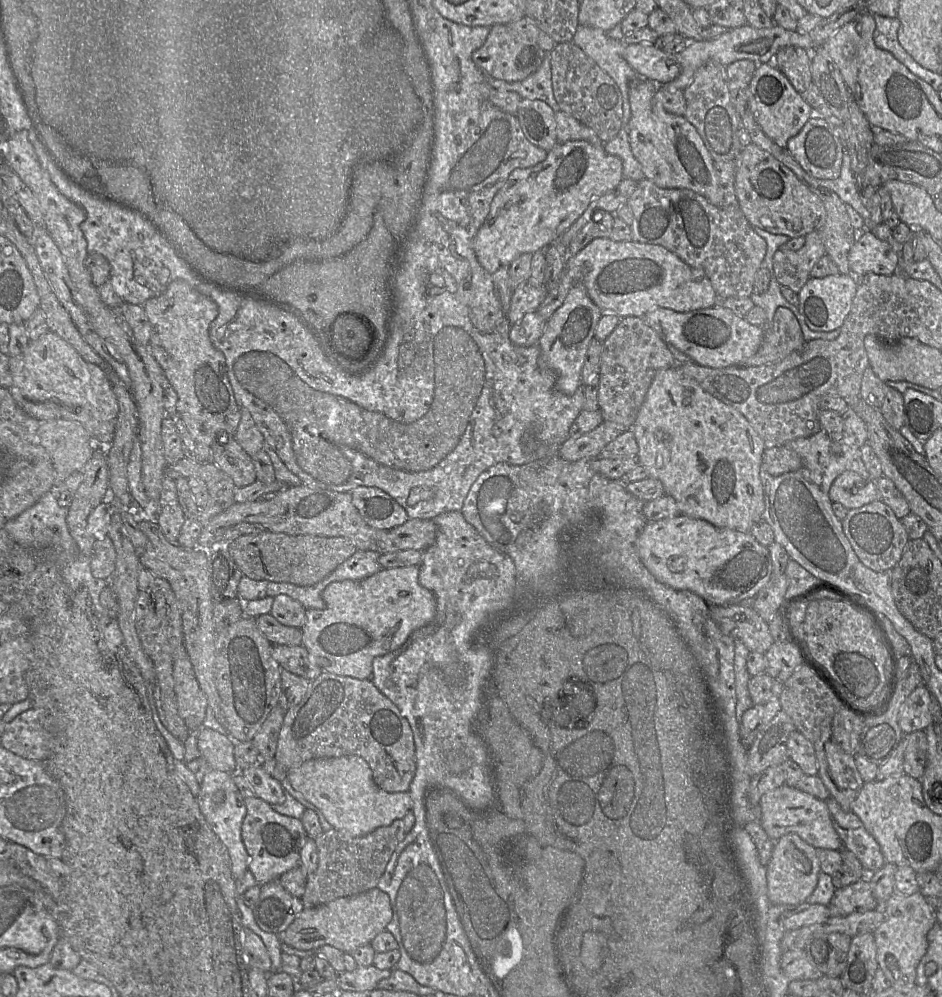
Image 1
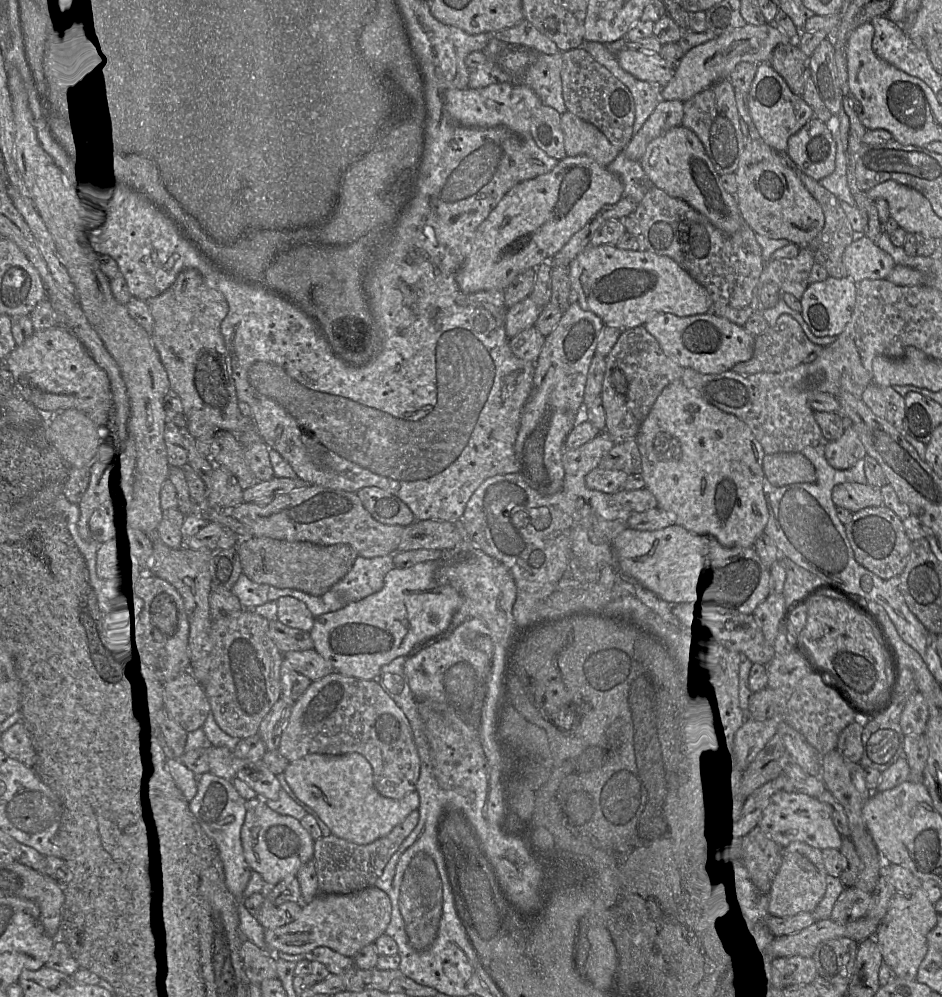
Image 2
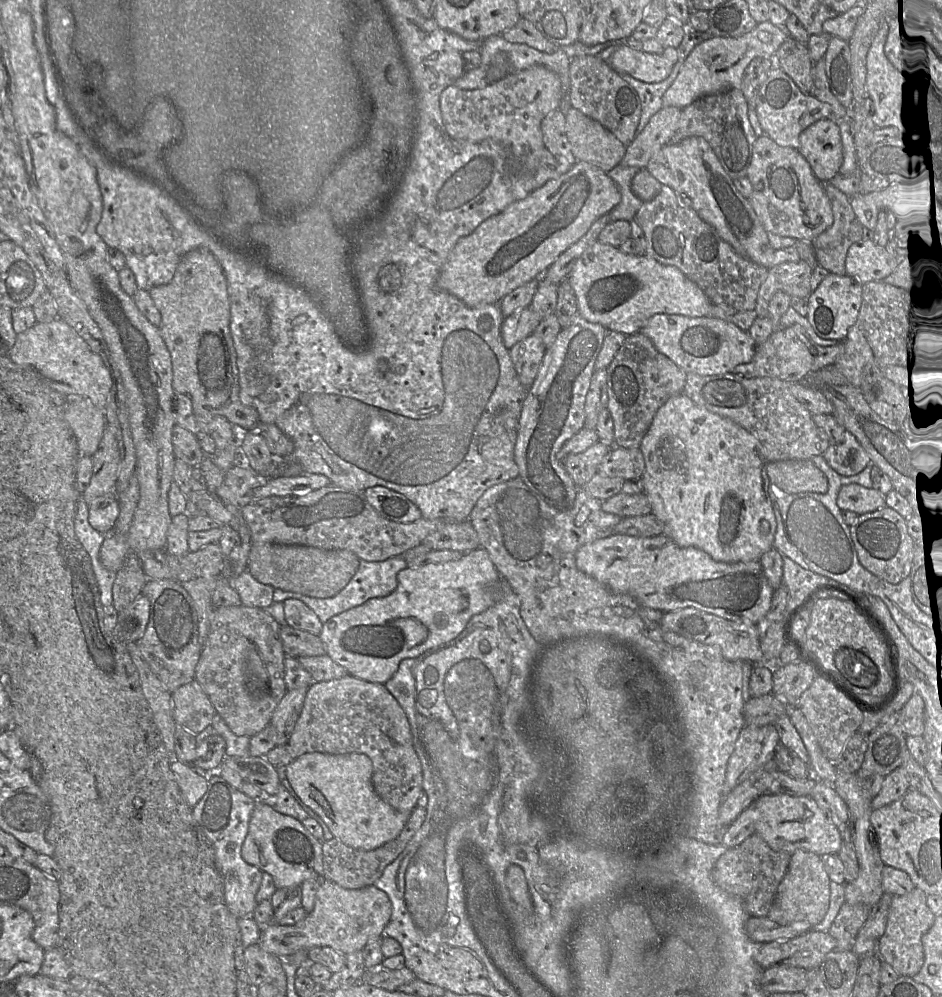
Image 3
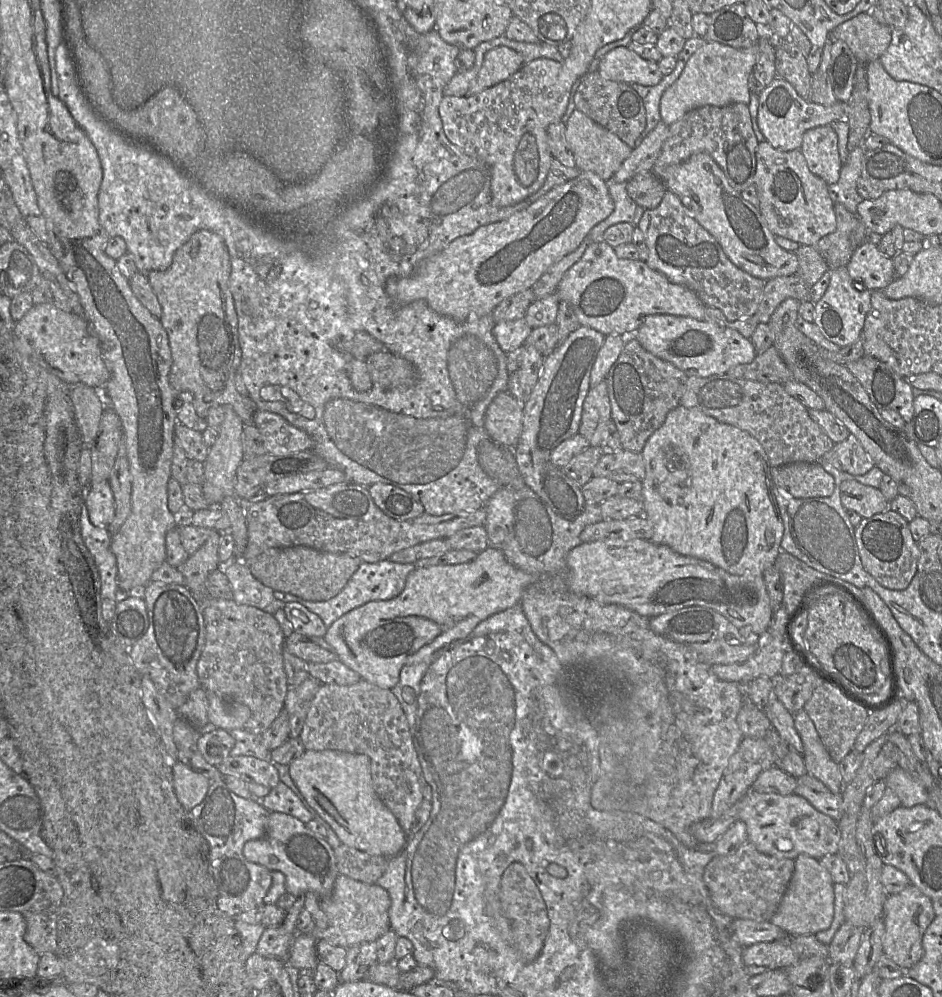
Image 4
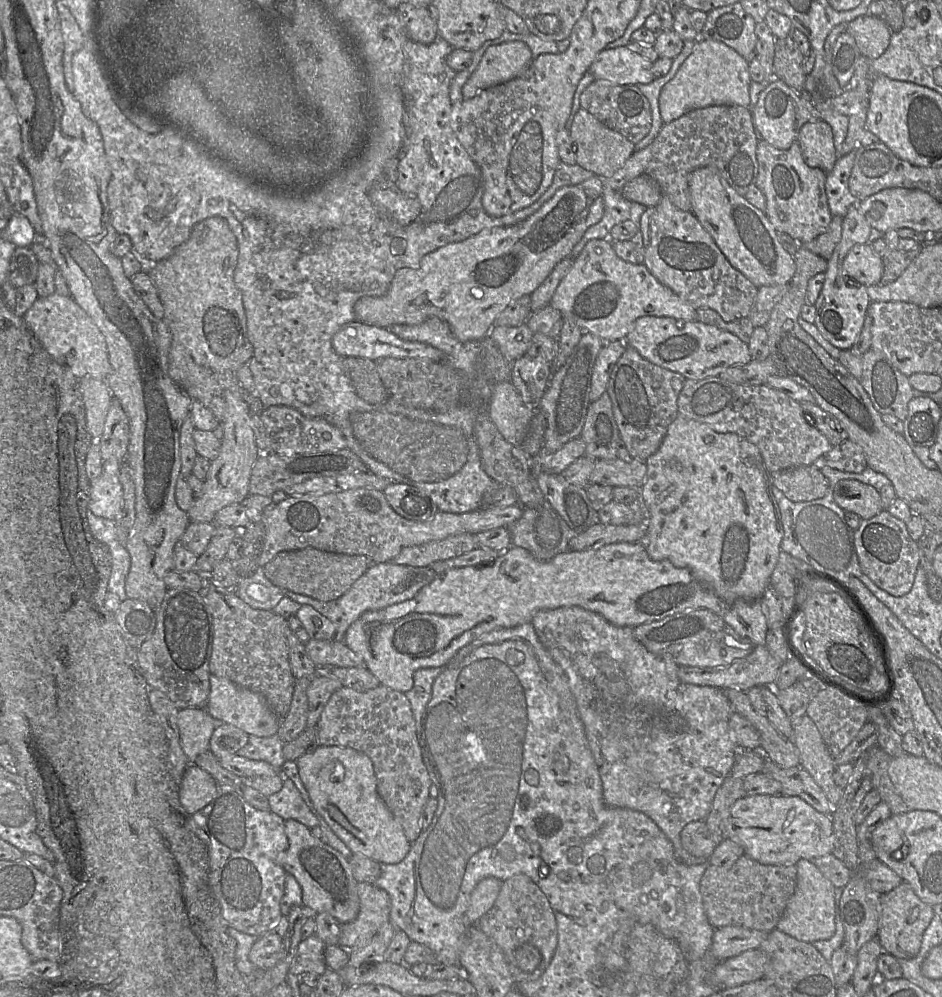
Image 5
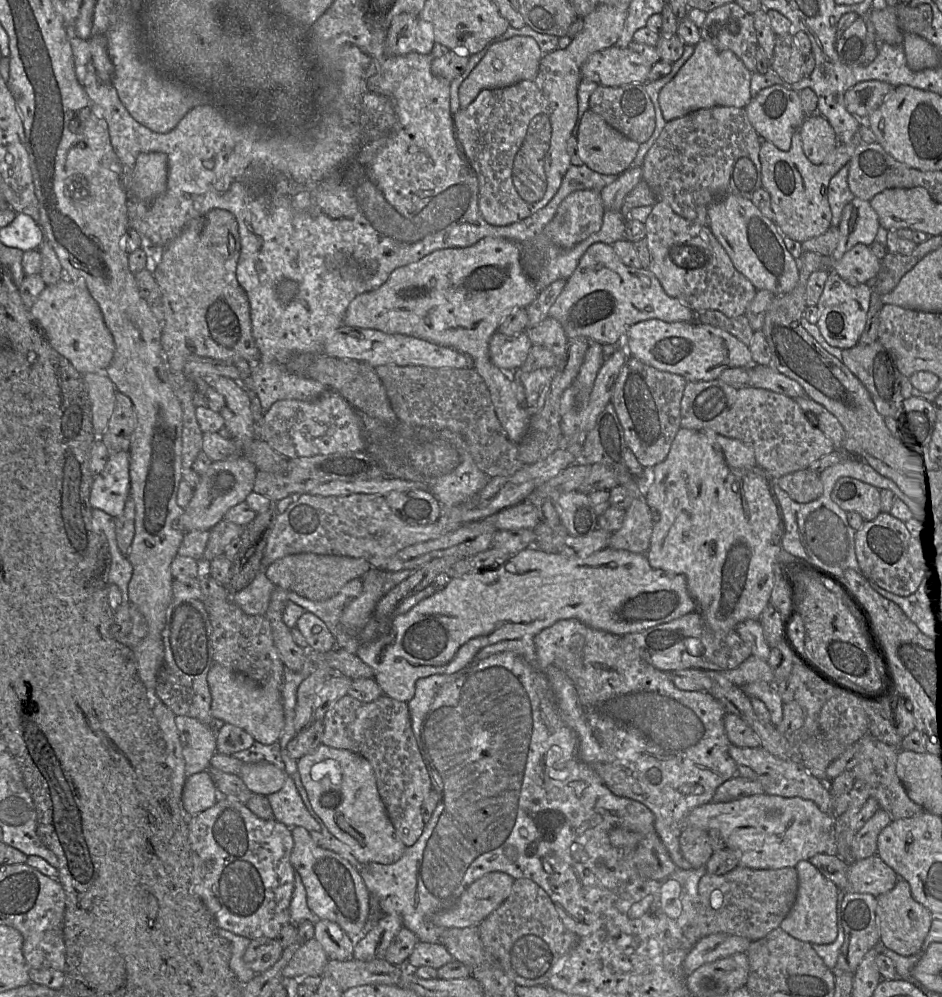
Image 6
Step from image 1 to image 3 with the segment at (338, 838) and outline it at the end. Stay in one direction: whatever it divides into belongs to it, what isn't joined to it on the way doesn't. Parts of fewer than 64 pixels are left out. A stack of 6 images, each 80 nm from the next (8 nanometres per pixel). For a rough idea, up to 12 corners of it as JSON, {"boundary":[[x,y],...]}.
{"boundary":[[415,806],[401,833],[373,850],[322,842],[322,881],[373,885],[421,827]]}

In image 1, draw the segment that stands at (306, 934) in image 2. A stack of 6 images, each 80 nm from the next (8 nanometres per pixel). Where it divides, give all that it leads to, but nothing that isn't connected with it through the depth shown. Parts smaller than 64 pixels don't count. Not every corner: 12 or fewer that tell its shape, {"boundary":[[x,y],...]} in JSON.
{"boundary":[[375,887],[303,908],[277,935],[299,950],[350,953],[384,931],[389,895]]}

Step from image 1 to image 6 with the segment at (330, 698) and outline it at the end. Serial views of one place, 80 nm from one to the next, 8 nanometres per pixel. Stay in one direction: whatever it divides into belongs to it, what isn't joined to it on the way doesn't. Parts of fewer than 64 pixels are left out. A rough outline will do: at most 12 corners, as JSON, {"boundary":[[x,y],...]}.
{"boundary":[[347,694],[324,745],[370,762],[397,837],[424,829],[432,784],[408,704]]}

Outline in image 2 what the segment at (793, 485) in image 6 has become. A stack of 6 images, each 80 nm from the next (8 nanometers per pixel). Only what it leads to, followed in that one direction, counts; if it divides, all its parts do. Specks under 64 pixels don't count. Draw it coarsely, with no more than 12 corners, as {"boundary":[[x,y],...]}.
{"boundary":[[799,452],[765,454],[763,471],[774,487],[816,480]]}

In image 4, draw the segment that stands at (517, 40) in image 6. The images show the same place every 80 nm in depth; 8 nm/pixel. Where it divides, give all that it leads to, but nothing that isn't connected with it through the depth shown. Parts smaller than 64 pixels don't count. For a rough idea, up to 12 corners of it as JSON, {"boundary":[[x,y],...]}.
{"boundary":[[507,46],[485,53],[467,95],[492,87],[524,65]]}

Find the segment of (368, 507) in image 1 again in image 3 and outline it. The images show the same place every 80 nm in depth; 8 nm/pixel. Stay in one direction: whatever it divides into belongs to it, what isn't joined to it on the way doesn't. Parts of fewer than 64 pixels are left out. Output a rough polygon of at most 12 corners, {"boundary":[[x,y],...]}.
{"boundary":[[376,485],[364,494],[383,518],[411,523],[422,517],[404,495]]}

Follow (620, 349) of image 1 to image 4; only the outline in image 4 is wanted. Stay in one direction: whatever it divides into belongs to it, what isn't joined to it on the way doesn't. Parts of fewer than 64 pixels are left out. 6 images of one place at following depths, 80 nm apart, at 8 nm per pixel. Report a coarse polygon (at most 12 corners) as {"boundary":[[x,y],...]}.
{"boundary":[[632,336],[606,376],[622,448],[641,453],[687,374]]}

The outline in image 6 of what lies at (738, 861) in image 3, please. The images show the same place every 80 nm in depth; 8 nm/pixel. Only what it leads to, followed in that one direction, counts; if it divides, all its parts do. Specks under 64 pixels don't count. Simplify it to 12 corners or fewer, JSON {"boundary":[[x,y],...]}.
{"boundary":[[795,867],[706,872],[692,947],[715,933],[756,941],[795,902]]}

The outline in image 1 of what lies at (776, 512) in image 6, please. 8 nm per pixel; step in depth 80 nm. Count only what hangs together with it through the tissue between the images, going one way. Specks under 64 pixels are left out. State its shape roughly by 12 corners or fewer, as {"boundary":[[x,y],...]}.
{"boundary":[[680,365],[632,431],[680,514],[750,532],[763,439]]}

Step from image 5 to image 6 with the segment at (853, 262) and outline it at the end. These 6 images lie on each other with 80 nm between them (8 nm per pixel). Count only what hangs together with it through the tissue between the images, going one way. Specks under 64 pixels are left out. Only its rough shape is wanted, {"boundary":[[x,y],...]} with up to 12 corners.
{"boundary":[[857,244],[831,270],[850,285],[878,276],[881,262]]}

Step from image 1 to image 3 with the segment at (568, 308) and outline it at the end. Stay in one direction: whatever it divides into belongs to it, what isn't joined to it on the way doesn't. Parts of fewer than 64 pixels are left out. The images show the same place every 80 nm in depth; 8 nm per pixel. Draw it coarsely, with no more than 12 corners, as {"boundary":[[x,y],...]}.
{"boundary":[[577,314],[522,405],[519,477],[557,510],[578,486],[558,453],[584,427],[607,330]]}

